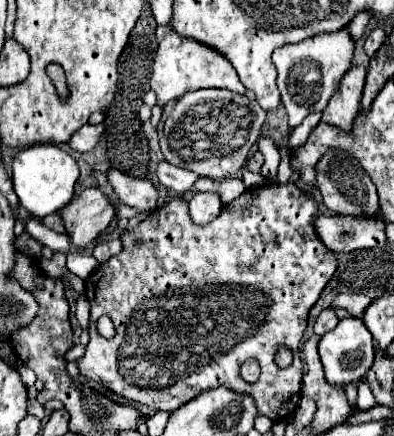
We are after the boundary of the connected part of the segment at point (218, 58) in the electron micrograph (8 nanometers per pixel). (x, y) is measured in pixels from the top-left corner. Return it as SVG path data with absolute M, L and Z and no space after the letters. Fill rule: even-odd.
M168 25L156 27L156 39L158 39L158 49L154 57L154 69L152 69L152 91L158 97L158 105L164 107L168 101L182 97L188 91L204 89L204 87L222 87L234 93L244 95L246 87L240 83L236 69L226 61L218 51L190 39L178 37Z

